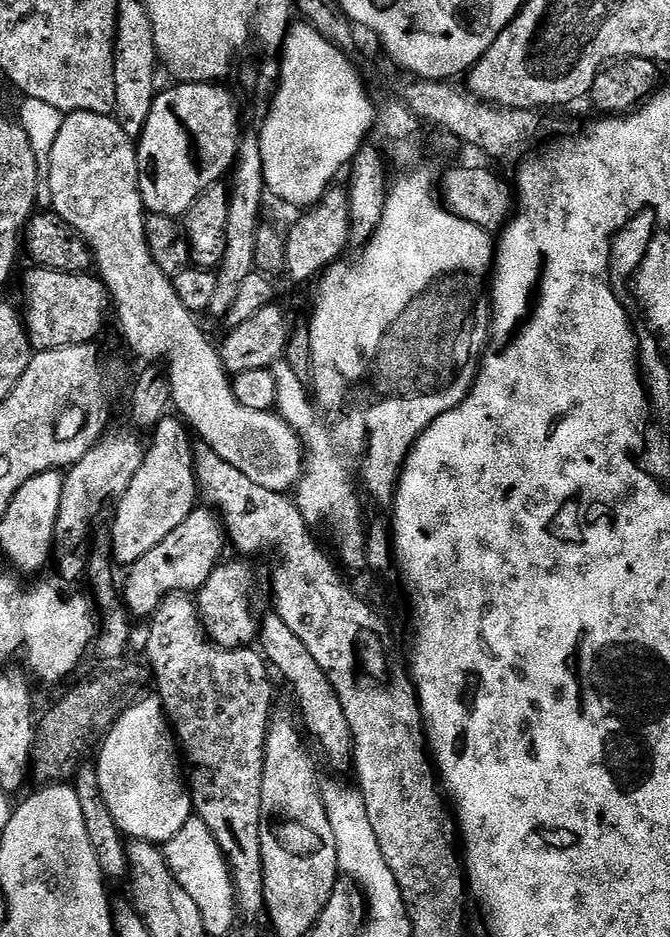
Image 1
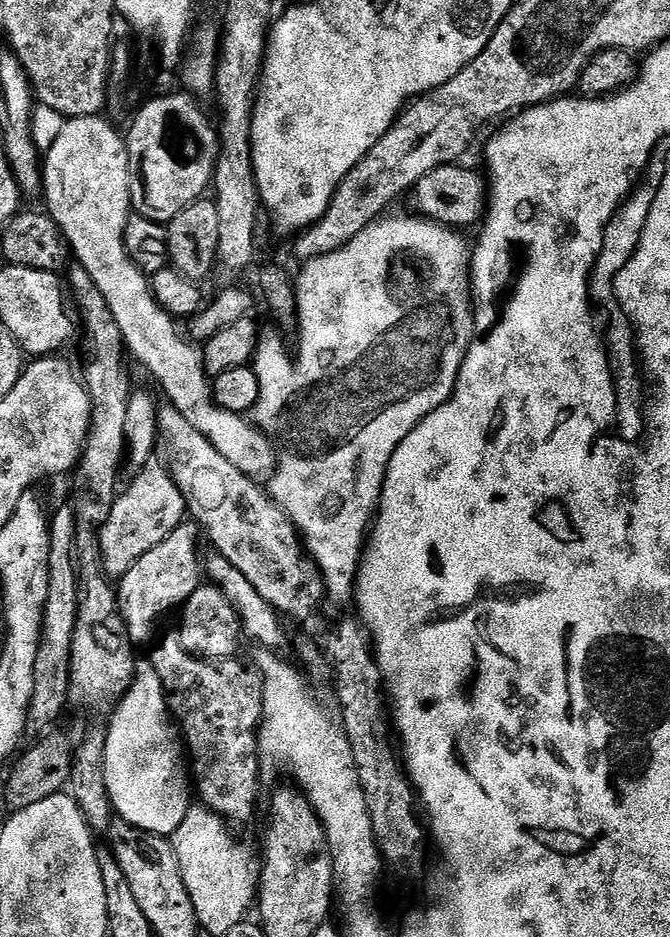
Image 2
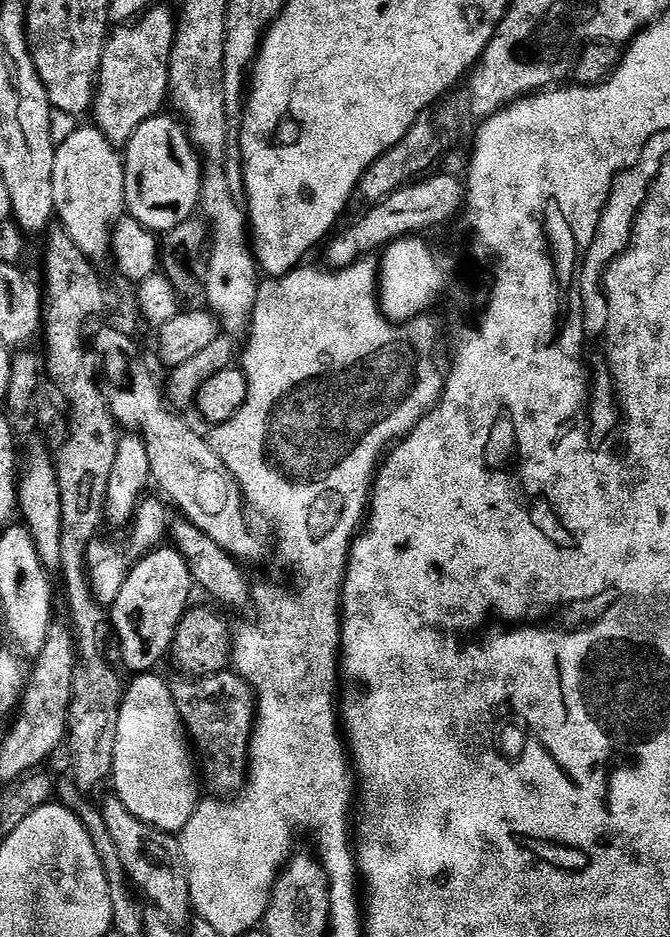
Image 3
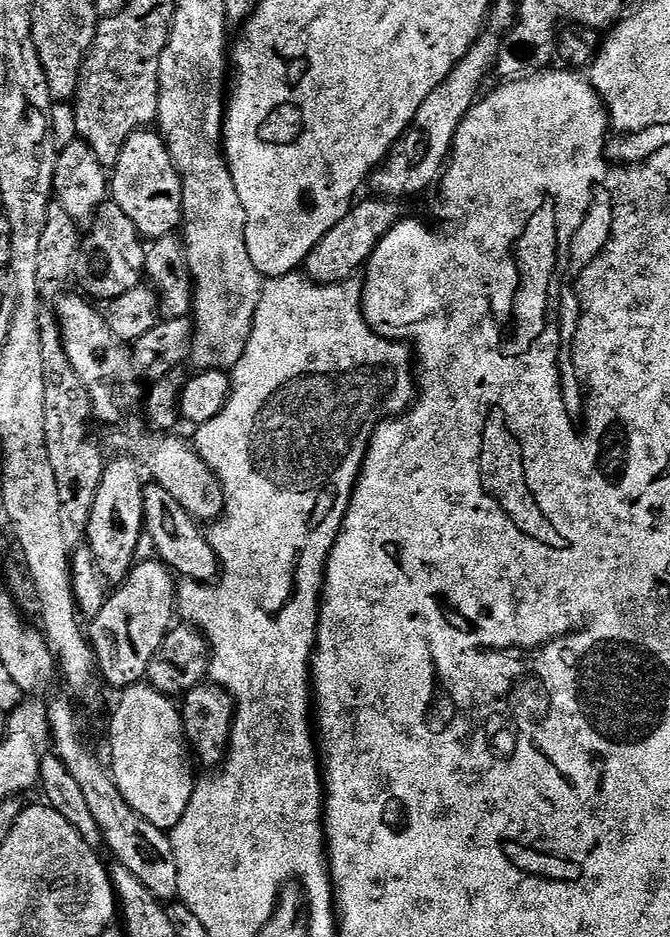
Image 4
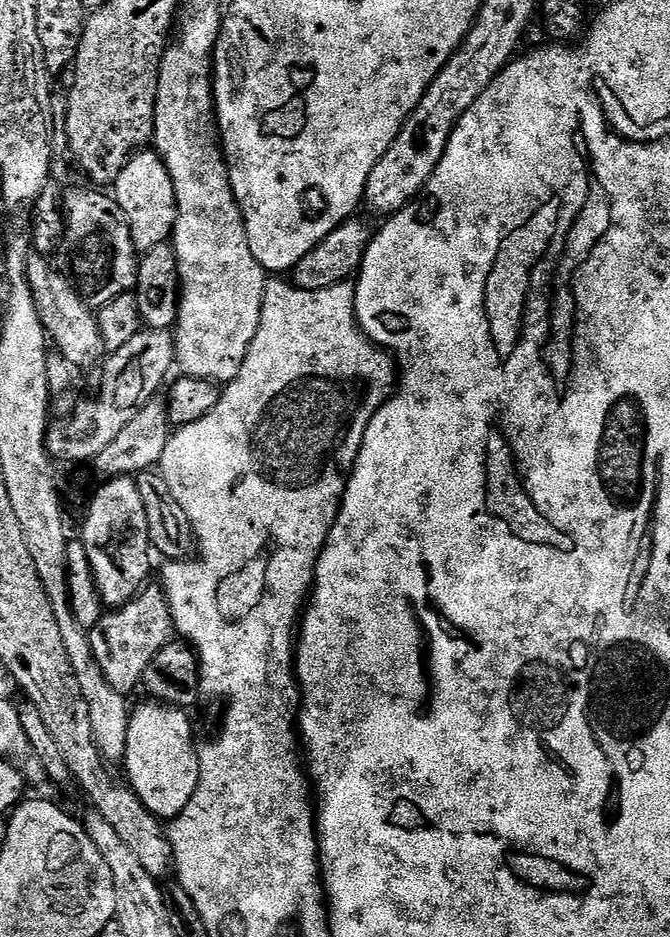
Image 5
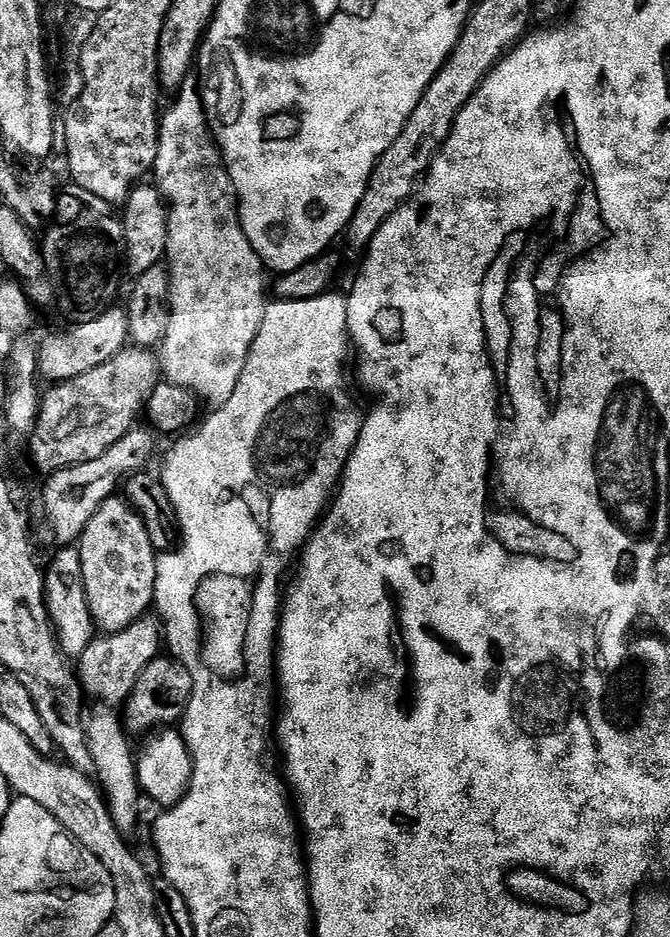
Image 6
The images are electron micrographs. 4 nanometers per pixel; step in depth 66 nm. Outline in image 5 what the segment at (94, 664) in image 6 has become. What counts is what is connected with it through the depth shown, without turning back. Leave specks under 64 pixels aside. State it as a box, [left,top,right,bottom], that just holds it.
[90,583,174,694]

